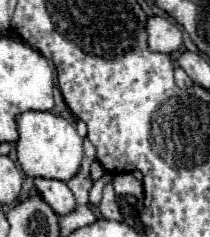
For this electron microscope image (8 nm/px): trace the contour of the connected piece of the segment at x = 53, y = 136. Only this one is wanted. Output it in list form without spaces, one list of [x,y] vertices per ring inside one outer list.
[[[25,112],[17,116],[17,130],[17,160],[27,176],[69,182],[73,176],[79,174],[83,160],[83,138],[65,118],[55,116],[53,112]]]

